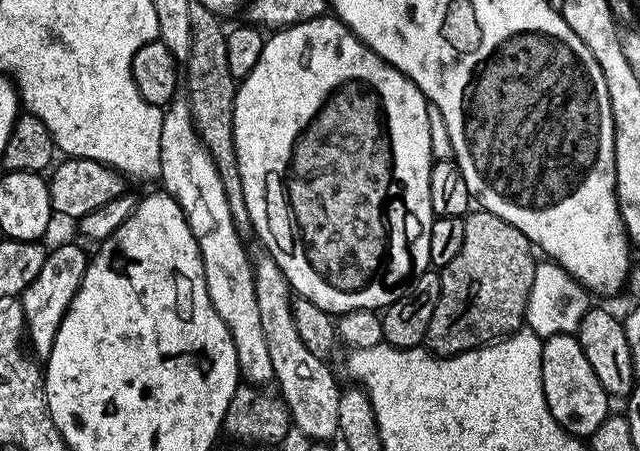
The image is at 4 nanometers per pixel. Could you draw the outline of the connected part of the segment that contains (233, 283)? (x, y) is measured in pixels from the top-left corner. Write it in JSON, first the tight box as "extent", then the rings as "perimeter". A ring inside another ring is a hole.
{"extent":[161,97,273,388],"perimeter":[[[184,97],[169,103],[163,116],[161,141],[161,176],[164,193],[179,204],[187,224],[197,241],[207,280],[207,296],[219,312],[219,320],[227,324],[237,353],[237,373],[246,383],[258,388],[273,382],[271,355],[267,349],[267,336],[259,320],[259,300],[255,300],[255,280],[250,255],[245,255],[246,243],[235,232],[231,208],[223,192],[223,180],[215,172],[215,164],[207,148],[199,140],[191,116],[191,108]]]}

